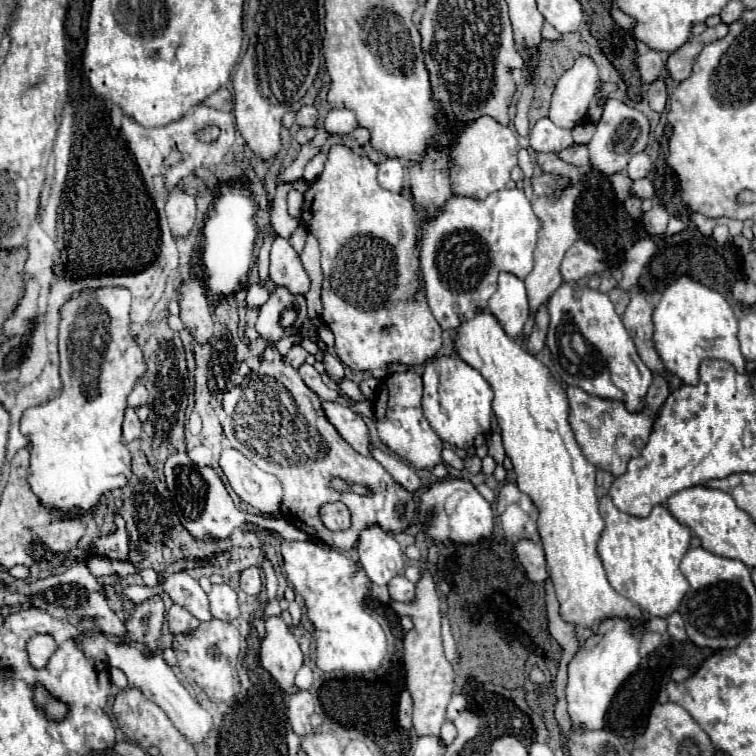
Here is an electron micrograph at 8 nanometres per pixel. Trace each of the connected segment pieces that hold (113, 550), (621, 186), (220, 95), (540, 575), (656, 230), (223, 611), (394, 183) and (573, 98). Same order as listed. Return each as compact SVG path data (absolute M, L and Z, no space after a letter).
M119 516L115 518L115 522L117 522L117 532L113 536L95 540L95 548L101 556L111 554L113 560L129 562L129 552L131 550L129 550L129 540L127 540L127 532L125 532L125 522Z
M617 172L617 176L611 178L613 188L617 190L617 198L625 200L629 196L629 188L631 188L631 178L625 172Z
M223 86L213 96L209 96L205 100L205 104L211 106L211 108L215 108L215 110L233 110L233 94L231 94L229 88Z
M519 540L515 544L515 552L517 552L517 558L523 564L523 568L527 572L527 578L531 582L541 584L541 582L545 582L549 578L541 544L535 544L531 540Z
M653 204L653 208L649 212L643 214L643 222L649 234L663 234L667 230L667 220L669 220L669 212L665 210L663 204Z
M227 582L213 584L213 590L209 594L209 602L211 602L211 614L219 620L231 622L241 614L239 602L237 602L237 592Z
M385 160L379 164L379 184L391 192L405 190L405 168L401 160Z
M579 56L575 64L557 80L549 120L561 128L575 128L591 98L595 96L595 88L599 82L599 70L591 56Z

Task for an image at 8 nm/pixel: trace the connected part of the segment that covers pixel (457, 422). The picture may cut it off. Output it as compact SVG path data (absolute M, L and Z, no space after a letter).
M439 356L425 366L423 372L423 412L431 428L457 448L469 448L479 434L491 430L493 390L487 380L467 362L453 356Z

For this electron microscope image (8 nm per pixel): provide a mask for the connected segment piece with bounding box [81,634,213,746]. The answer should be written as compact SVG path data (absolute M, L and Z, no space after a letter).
M85 634L81 646L87 656L99 658L99 660L107 662L109 666L123 670L129 678L129 684L137 686L149 700L153 700L169 716L169 720L175 724L175 728L187 738L187 742L191 742L195 746L195 744L203 744L209 738L209 732L213 726L211 714L195 698L191 698L191 694L185 690L185 686L175 678L171 666L165 664L161 654L149 654L149 650L145 646L121 644L117 638L103 636L103 634L99 634L99 636Z

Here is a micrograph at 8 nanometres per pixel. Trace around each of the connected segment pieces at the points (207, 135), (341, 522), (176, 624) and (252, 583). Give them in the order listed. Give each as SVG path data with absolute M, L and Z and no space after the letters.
M205 126L205 128L201 128L199 132L197 132L197 136L199 136L199 140L201 142L205 142L205 144L213 144L213 142L217 142L217 136L219 136L219 128L217 126Z
M331 502L323 506L321 520L329 530L345 530L351 524L351 514L343 502Z
M173 604L167 612L167 620L169 620L169 628L173 634L177 632L191 632L199 626L199 620L183 606L179 604Z
M247 568L241 572L241 578L239 578L239 586L245 594L249 596L257 596L259 590L263 588L263 578L261 578L261 572L259 568Z

